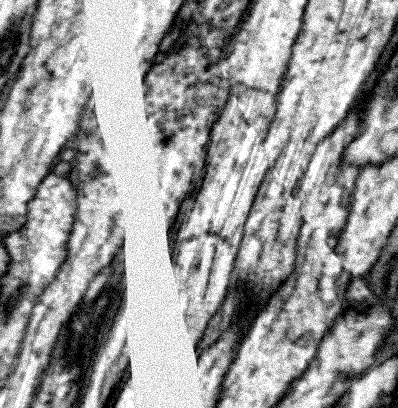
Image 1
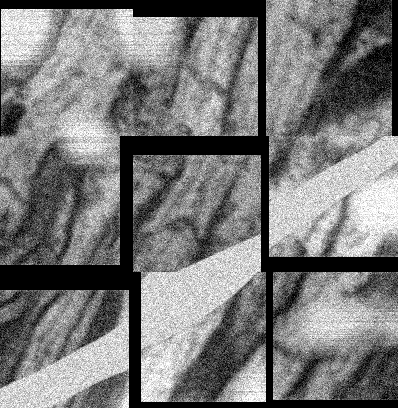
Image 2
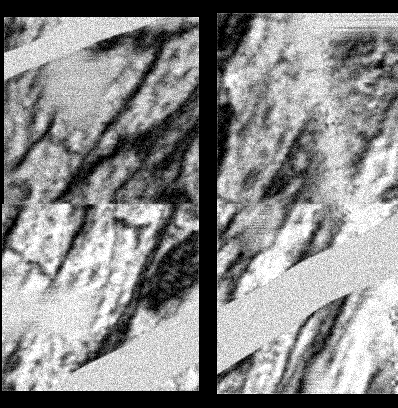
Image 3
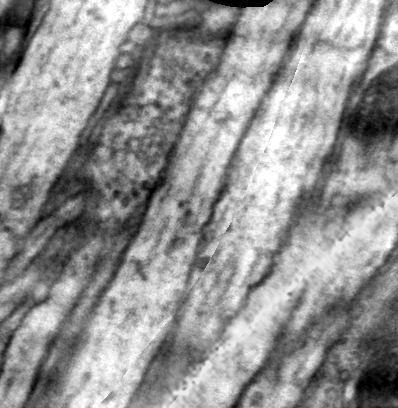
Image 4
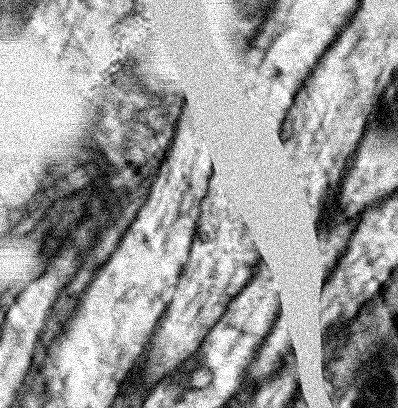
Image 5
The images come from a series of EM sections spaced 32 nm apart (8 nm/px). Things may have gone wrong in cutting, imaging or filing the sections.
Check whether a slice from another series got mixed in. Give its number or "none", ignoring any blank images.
none

